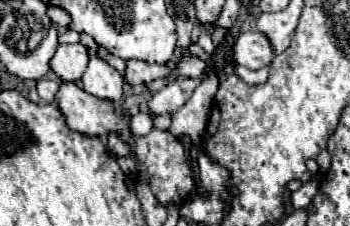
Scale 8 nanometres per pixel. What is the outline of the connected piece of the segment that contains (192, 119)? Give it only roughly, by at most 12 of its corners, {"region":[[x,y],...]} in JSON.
{"region":[[220,68],[208,72],[172,116],[174,136],[204,136]]}

